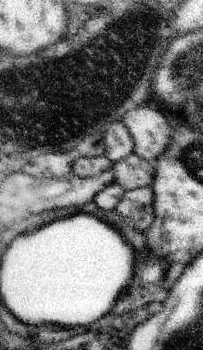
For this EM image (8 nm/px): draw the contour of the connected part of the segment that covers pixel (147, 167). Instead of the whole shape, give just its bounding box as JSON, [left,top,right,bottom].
[111,152,155,192]

